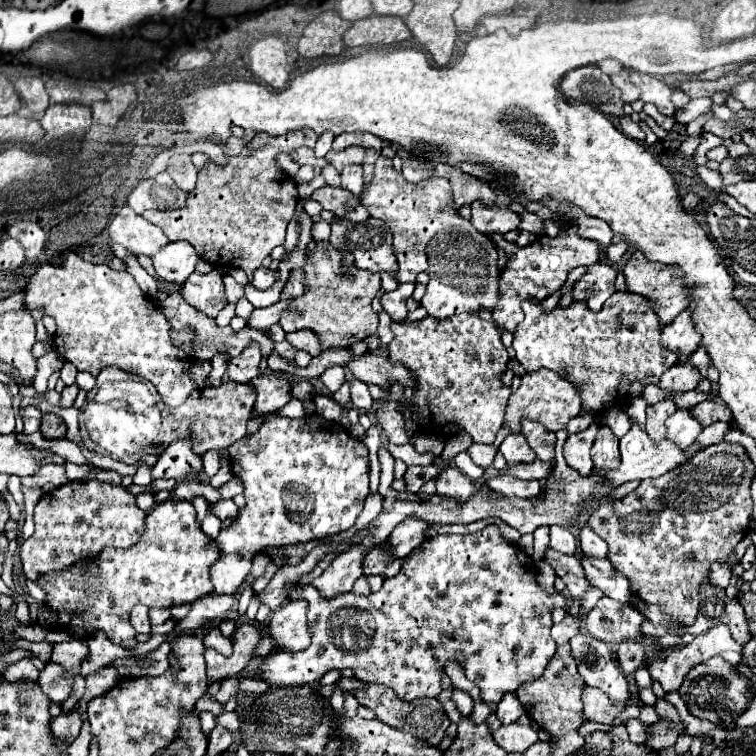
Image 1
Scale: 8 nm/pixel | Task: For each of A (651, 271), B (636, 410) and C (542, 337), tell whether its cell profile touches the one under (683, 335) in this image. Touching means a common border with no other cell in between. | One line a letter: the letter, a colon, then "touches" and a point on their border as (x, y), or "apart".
A: touches (673, 318)
B: apart
C: touches (667, 349)

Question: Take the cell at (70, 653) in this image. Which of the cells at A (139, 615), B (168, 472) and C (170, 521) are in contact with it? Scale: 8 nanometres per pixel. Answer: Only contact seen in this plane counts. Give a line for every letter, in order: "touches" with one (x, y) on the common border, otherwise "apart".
A: apart
B: apart
C: touches (79, 638)

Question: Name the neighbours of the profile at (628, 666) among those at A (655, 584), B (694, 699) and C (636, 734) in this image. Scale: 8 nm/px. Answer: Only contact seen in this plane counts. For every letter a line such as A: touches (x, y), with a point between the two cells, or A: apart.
A: apart
B: apart
C: apart

